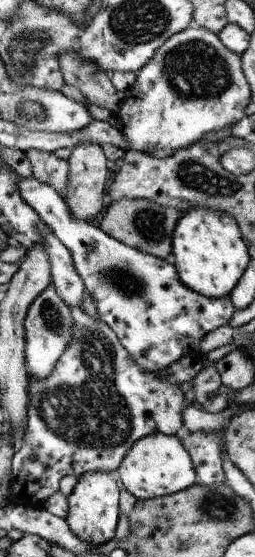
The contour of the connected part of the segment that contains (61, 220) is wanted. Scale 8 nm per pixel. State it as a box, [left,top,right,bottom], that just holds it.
[17,176,235,373]

